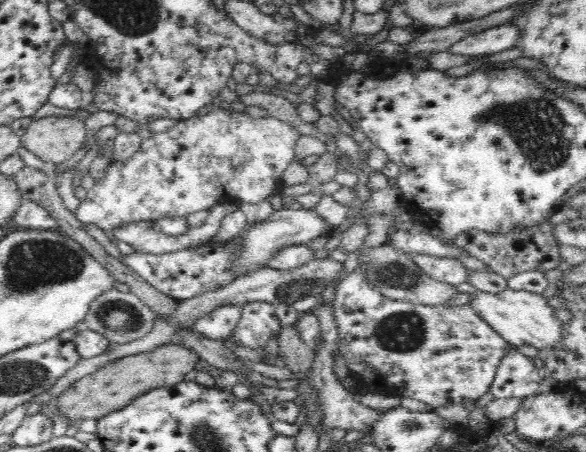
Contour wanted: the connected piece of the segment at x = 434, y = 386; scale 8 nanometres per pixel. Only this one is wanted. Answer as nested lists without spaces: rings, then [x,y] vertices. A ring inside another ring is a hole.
[[[355,262],[356,268],[352,273],[348,274],[336,287],[335,298],[333,300],[334,317],[336,320],[336,325],[339,331],[339,353],[342,354],[346,364],[348,364],[348,370],[350,375],[358,381],[360,385],[364,385],[367,390],[378,390],[387,391],[389,393],[397,394],[400,397],[411,397],[412,399],[417,399],[430,405],[432,409],[437,407],[442,407],[443,405],[450,405],[453,403],[463,404],[467,401],[476,401],[486,393],[491,388],[491,383],[493,382],[496,371],[500,365],[500,361],[504,359],[504,354],[509,348],[510,343],[508,343],[503,337],[500,337],[486,323],[480,315],[478,315],[469,304],[464,304],[461,306],[455,305],[433,305],[433,307],[418,307],[409,301],[394,301],[393,299],[388,299],[382,297],[381,293],[371,286],[371,283],[367,282],[367,277],[363,271],[365,267],[361,267],[361,263]]]

